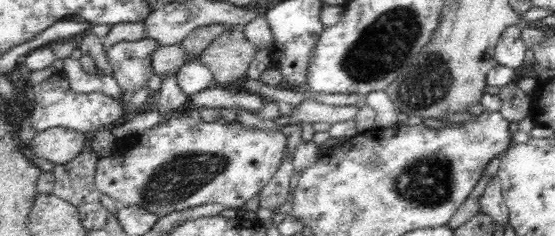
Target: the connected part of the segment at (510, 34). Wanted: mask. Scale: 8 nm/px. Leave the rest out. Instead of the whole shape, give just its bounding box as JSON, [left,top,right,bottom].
[496,23,526,70]

